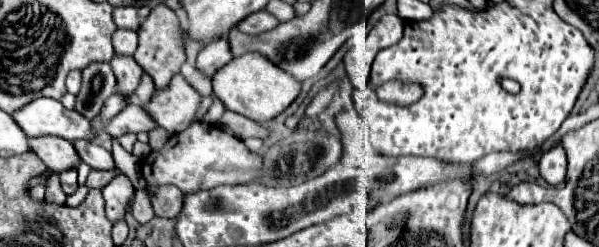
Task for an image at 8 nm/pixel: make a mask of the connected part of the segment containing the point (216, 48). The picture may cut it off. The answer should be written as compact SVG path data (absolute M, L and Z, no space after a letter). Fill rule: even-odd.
M217 38L209 42L197 56L197 70L205 74L207 78L213 78L213 74L223 68L231 60L231 50L227 38Z

